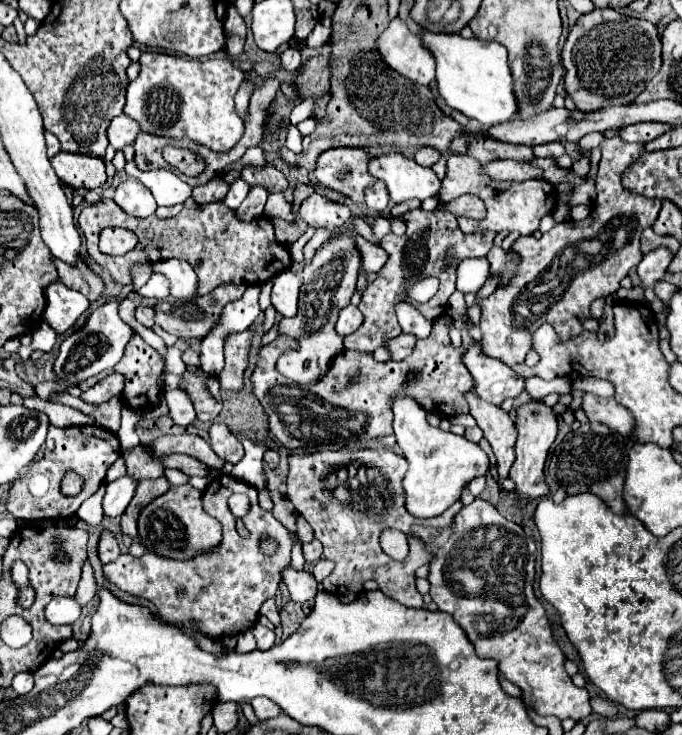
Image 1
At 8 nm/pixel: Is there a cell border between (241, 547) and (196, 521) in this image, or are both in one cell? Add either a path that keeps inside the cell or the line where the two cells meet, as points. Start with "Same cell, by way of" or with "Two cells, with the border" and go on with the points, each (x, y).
Two cells, with the border (185, 561), (203, 556), (205, 553), (210, 553), (222, 543), (222, 525), (213, 516), (206, 514), (206, 511), (203, 509), (203, 491)

